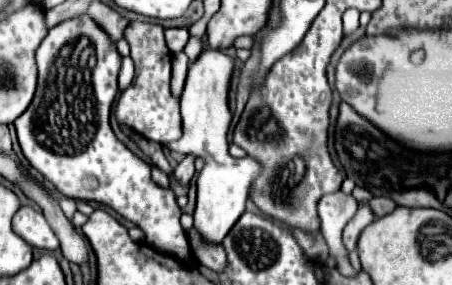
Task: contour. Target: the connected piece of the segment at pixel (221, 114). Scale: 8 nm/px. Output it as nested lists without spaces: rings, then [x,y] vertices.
[[[203,51],[199,59],[189,67],[181,117],[183,117],[183,135],[175,141],[175,151],[189,153],[205,161],[205,167],[197,177],[197,207],[193,213],[195,229],[203,233],[203,237],[211,237],[211,241],[223,241],[229,229],[245,211],[245,201],[249,197],[249,189],[253,181],[263,171],[263,165],[255,157],[235,159],[229,155],[227,134],[232,114],[227,105],[229,79],[233,71],[233,59],[221,51]]]

